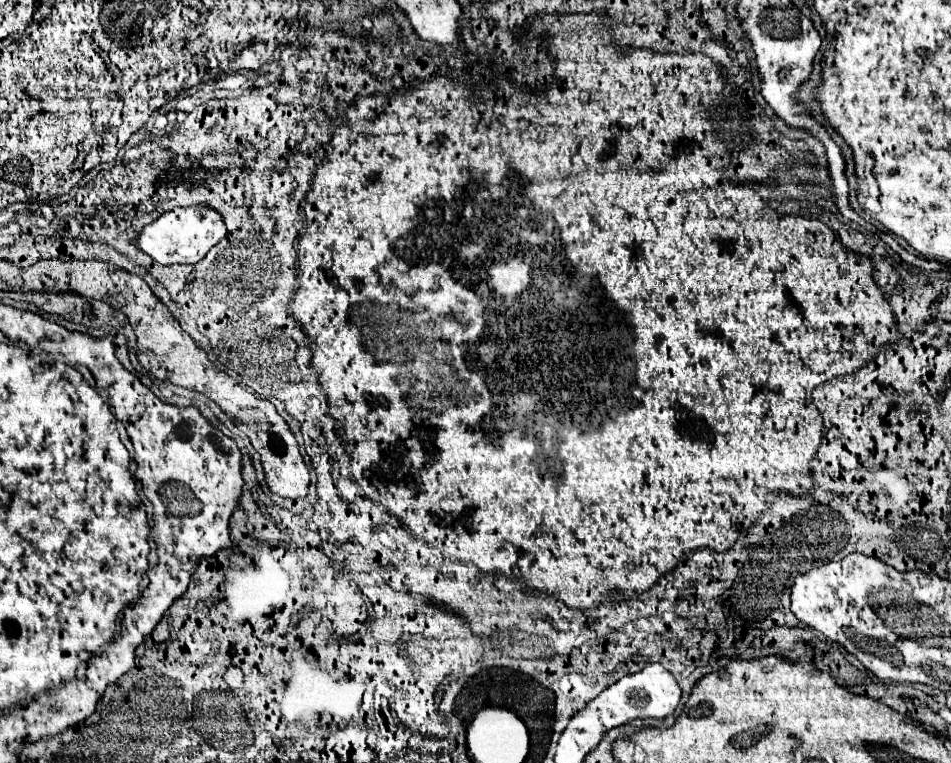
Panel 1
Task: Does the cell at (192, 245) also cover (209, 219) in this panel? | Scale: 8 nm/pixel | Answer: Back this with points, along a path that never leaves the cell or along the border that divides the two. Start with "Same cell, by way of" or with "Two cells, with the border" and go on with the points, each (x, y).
Same cell, by way of (196, 243)

